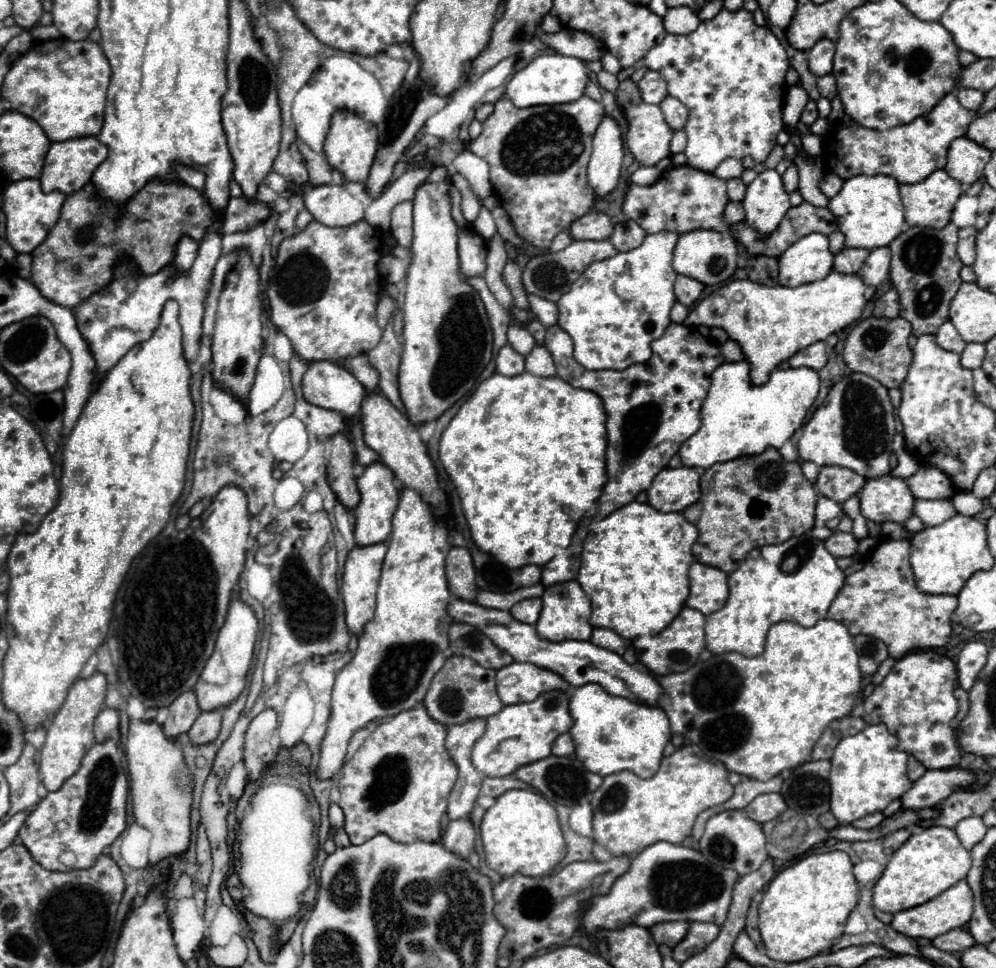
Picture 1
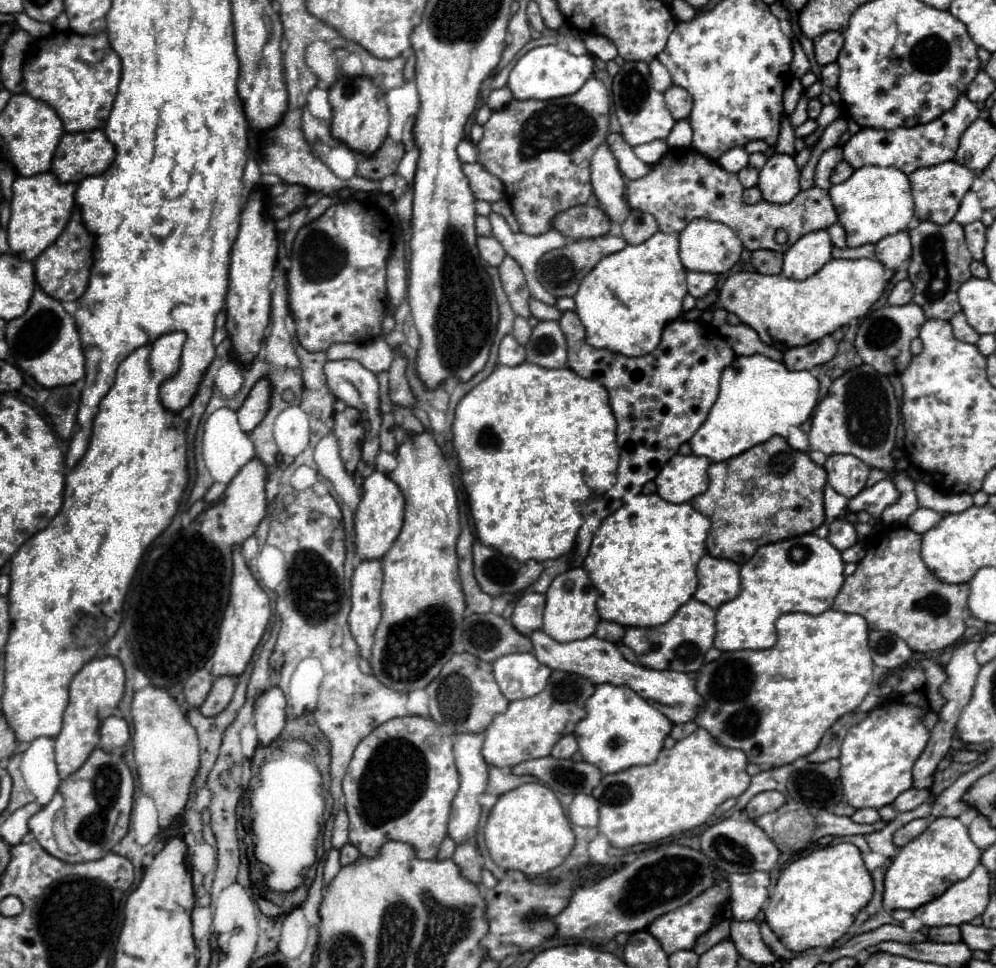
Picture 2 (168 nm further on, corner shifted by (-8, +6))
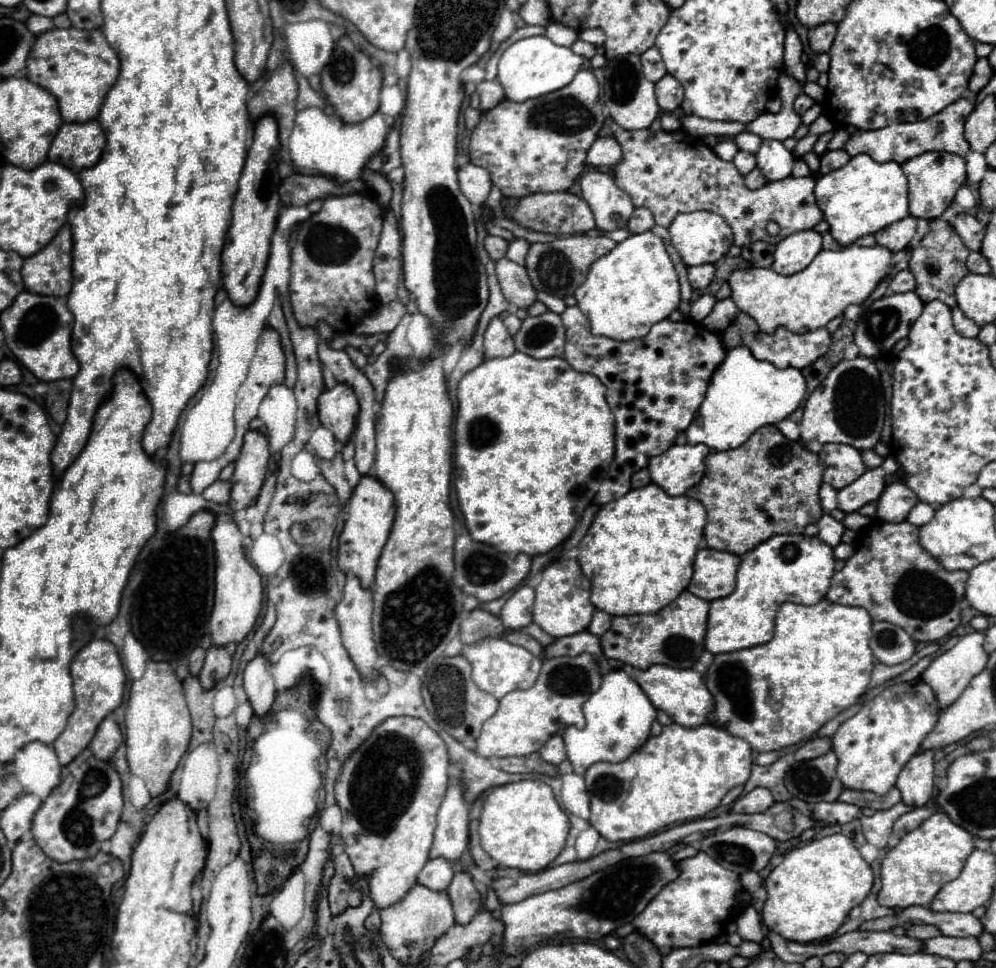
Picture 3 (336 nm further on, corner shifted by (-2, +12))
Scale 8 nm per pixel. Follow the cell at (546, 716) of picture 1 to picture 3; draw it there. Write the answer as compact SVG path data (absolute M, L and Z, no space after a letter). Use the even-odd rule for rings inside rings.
M590 654L578 656L560 656L560 658L546 658L542 662L540 676L536 684L528 690L514 690L508 692L500 700L498 712L486 720L482 726L482 734L478 738L478 754L480 756L526 756L538 752L540 746L554 734L562 732L570 720L562 720L564 714L572 714L572 726L584 726L582 704L600 688L602 674L600 664Z

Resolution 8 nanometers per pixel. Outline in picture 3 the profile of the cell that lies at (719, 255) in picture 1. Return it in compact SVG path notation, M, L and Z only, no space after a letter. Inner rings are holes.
M690 212L690 214L678 214L672 224L668 226L670 232L670 242L674 244L674 248L678 250L682 262L686 266L698 266L698 264L714 264L716 260L720 260L728 248L732 246L732 230L730 226L724 222L722 216L714 214L714 212Z

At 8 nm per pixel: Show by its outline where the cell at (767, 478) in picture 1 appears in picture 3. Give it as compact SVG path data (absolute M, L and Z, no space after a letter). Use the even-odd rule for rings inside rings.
M764 426L758 432L754 432L754 436L750 436L750 440L746 440L746 444L742 444L740 448L724 452L712 450L706 456L704 478L686 494L702 502L708 512L708 524L704 528L708 548L718 548L742 556L760 542L768 540L770 536L802 534L808 524L816 524L820 520L820 516L824 514L818 498L822 474L824 474L824 464L818 458L818 454L812 454L800 442L784 438L776 426Z

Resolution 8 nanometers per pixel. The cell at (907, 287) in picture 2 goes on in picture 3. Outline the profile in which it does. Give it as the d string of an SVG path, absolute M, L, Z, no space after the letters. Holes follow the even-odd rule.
M902 270L898 272L892 282L890 282L890 290L892 292L908 292L908 290L914 290L916 288L916 280L912 276L910 270Z

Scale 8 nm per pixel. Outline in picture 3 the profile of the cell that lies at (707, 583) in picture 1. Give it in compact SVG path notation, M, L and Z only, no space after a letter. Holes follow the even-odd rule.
M712 548L698 550L688 590L708 602L732 594L736 588L738 564L740 558L736 554Z

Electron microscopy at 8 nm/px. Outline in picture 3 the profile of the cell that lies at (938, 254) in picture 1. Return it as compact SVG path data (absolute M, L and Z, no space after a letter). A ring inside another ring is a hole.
M936 218L932 222L930 232L922 238L920 246L912 250L912 258L910 258L910 272L916 278L916 292L918 292L918 296L924 302L942 300L944 304L954 308L956 306L954 288L968 274L968 268L966 268L968 254L970 254L970 250L964 246L964 242L954 232L954 228L948 222L942 222L940 218Z

